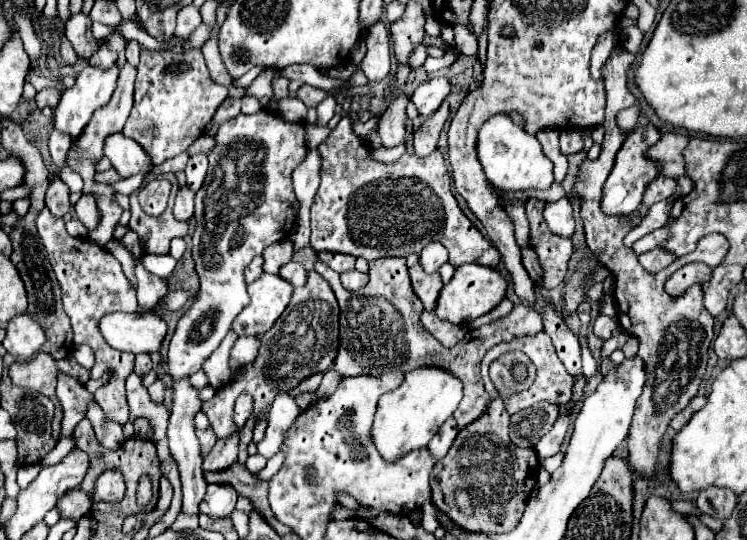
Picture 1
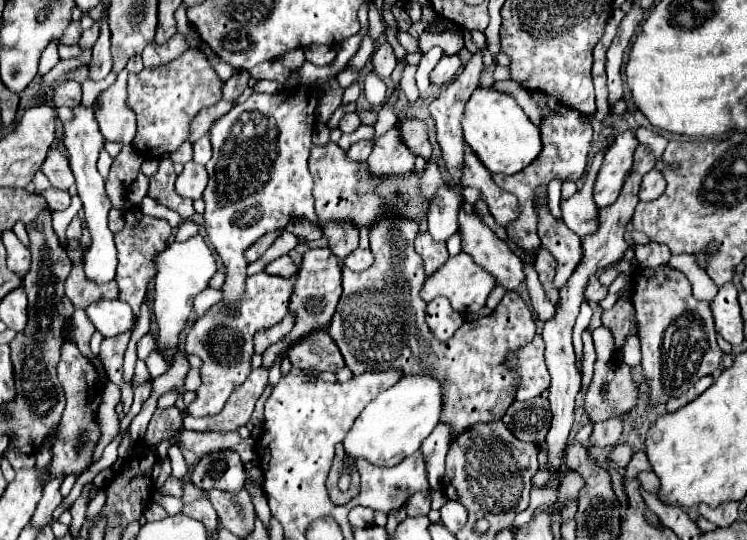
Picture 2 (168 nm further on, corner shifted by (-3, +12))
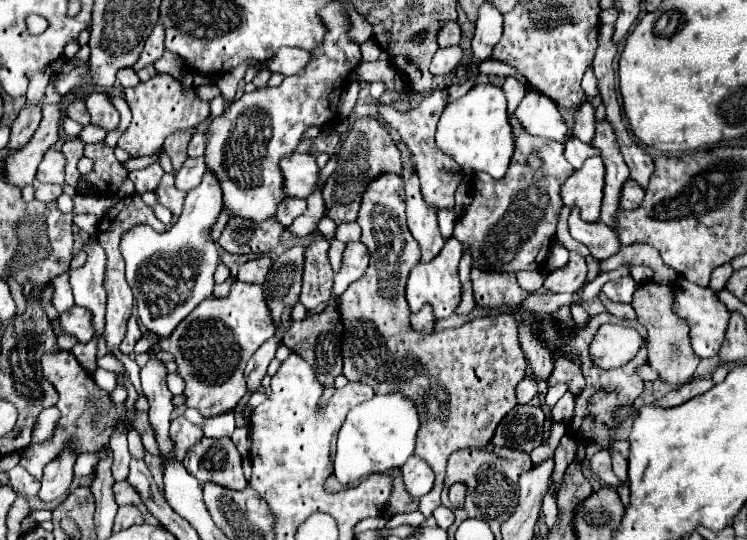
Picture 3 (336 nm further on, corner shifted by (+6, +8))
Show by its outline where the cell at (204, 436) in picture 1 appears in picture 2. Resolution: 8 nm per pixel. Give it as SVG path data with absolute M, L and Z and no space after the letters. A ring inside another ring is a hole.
M259 272L247 278L245 296L235 304L235 310L231 314L221 314L221 304L215 304L209 308L189 330L185 350L189 354L197 354L203 360L201 368L201 380L203 384L197 390L197 400L189 404L187 414L195 418L215 416L221 412L223 404L227 402L229 394L237 384L241 384L249 372L251 372L251 356L253 356L253 334L257 330L275 326L277 322L287 316L287 304L293 284L289 278L281 276L269 276L267 272Z

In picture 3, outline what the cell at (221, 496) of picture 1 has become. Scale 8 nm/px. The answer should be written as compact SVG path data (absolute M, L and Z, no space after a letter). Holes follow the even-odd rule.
M230 438L198 440L184 458L184 468L200 482L214 482L230 490L244 490L248 480L242 472L242 456Z

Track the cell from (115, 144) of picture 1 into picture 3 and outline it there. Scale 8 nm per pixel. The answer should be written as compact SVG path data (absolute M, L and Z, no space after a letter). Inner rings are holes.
M92 92L92 94L86 98L86 106L88 106L88 112L90 112L90 116L92 116L92 124L102 126L102 128L106 128L108 132L118 126L120 114L118 114L118 110L112 106L112 102L108 100L106 94L102 94L102 92Z

